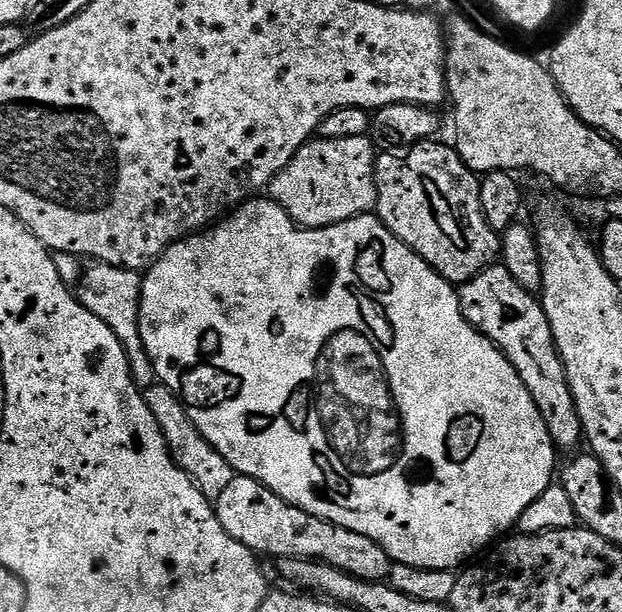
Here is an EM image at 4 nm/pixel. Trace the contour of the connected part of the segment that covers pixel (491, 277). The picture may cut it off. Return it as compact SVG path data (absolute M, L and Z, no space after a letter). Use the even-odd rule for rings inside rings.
M502 265L488 267L468 282L459 284L458 294L460 308L468 322L487 339L492 340L494 346L508 358L510 365L514 365L518 377L522 377L522 385L530 389L530 397L534 397L534 405L538 405L542 421L546 421L546 429L550 429L550 437L557 448L564 452L582 443L584 426L578 417L578 405L568 384L564 362L556 348L554 333L550 329L550 321L544 312L543 302L533 292L522 289L522 285L518 285L518 281L514 281L514 277L510 277L510 273Z

